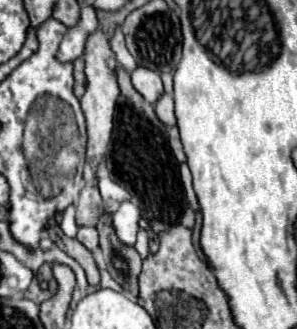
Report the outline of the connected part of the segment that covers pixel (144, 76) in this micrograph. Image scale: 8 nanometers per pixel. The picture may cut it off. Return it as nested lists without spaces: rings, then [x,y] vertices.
[[[139,66],[135,72],[131,72],[131,80],[133,80],[133,86],[137,88],[137,92],[151,104],[155,104],[159,100],[159,96],[163,94],[163,86],[159,92],[159,80],[161,80],[159,74],[149,68]]]

